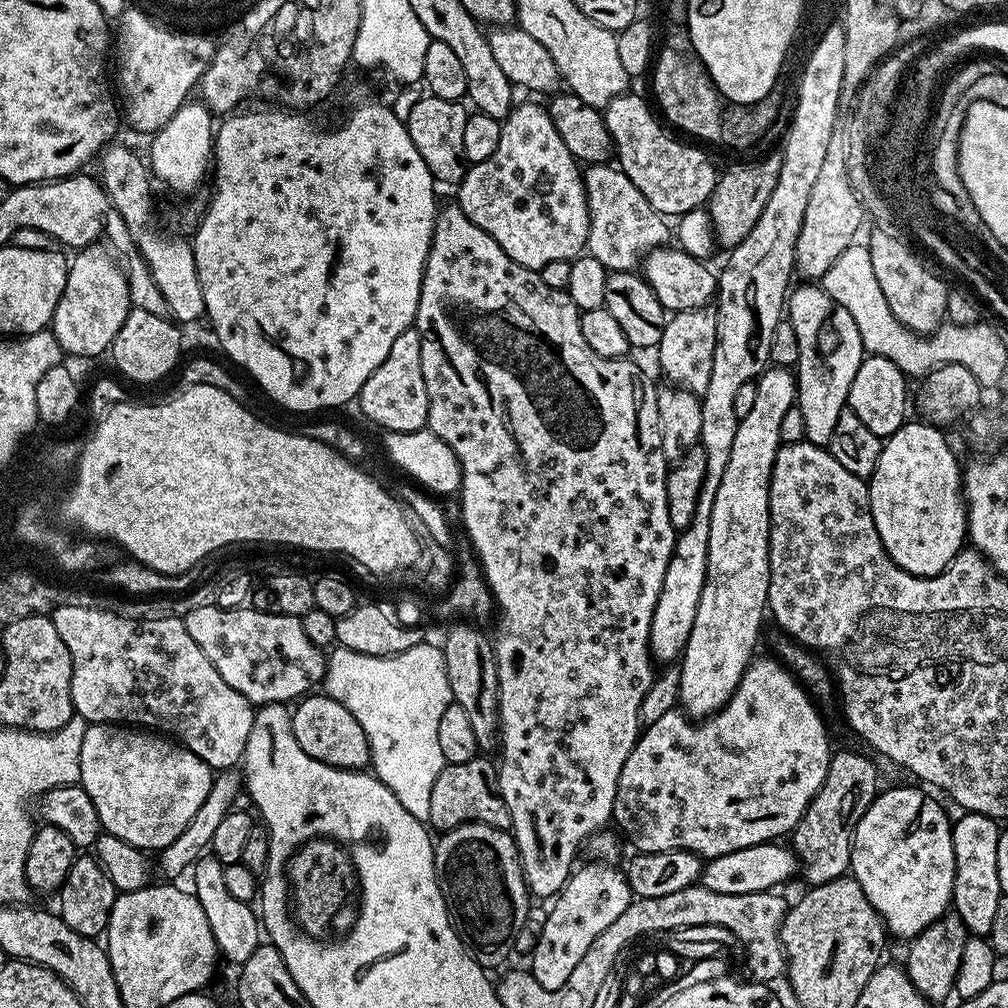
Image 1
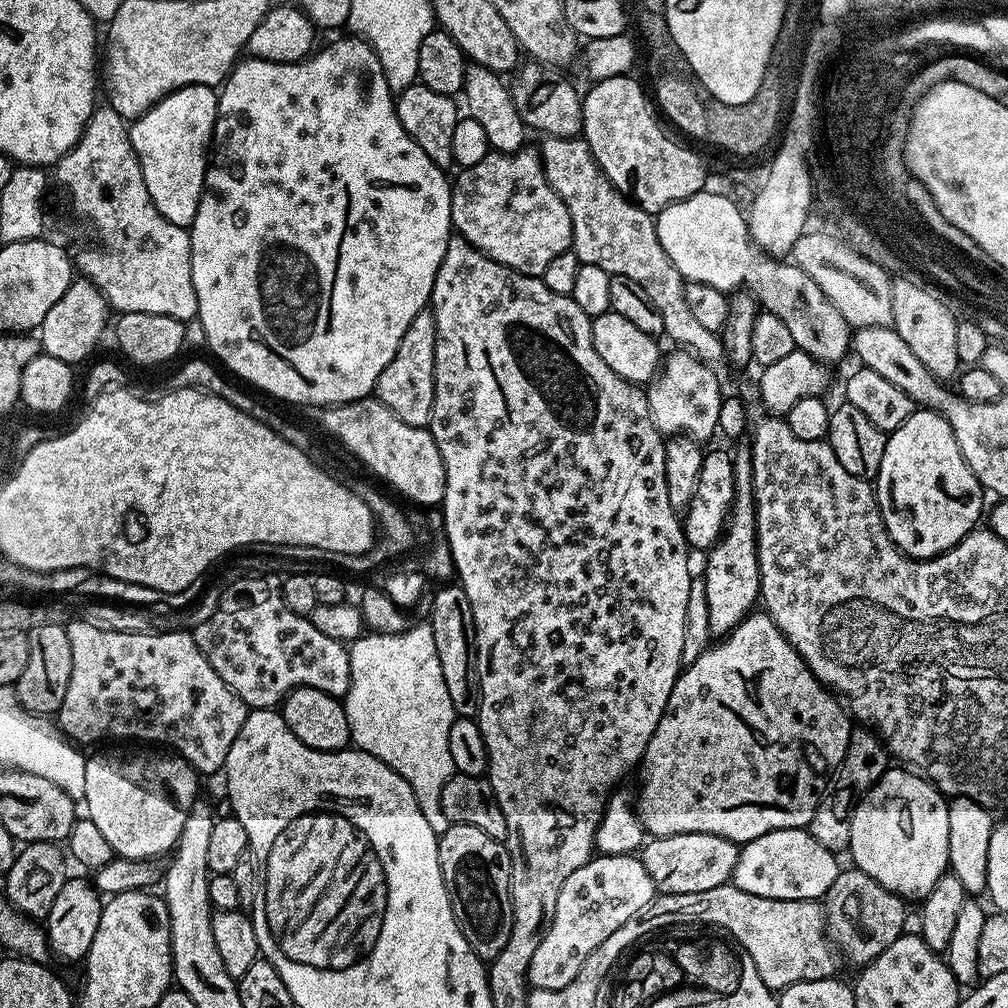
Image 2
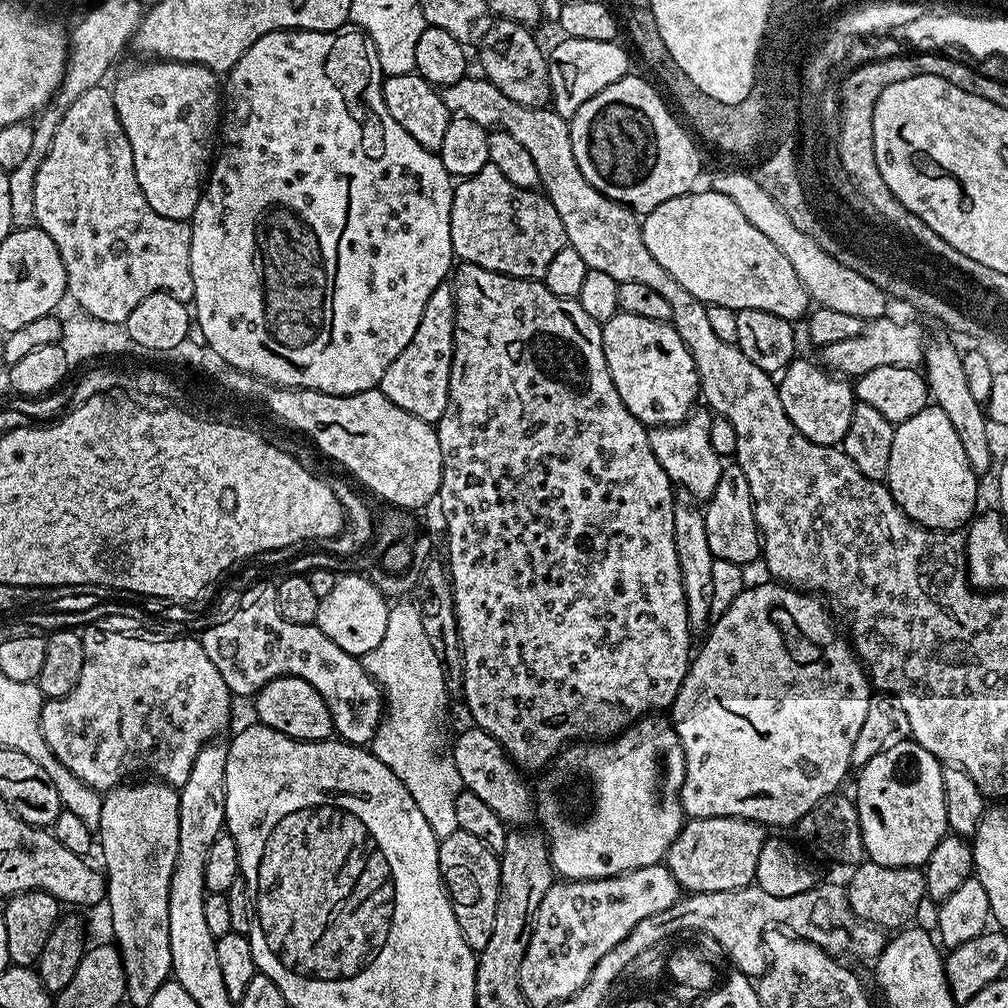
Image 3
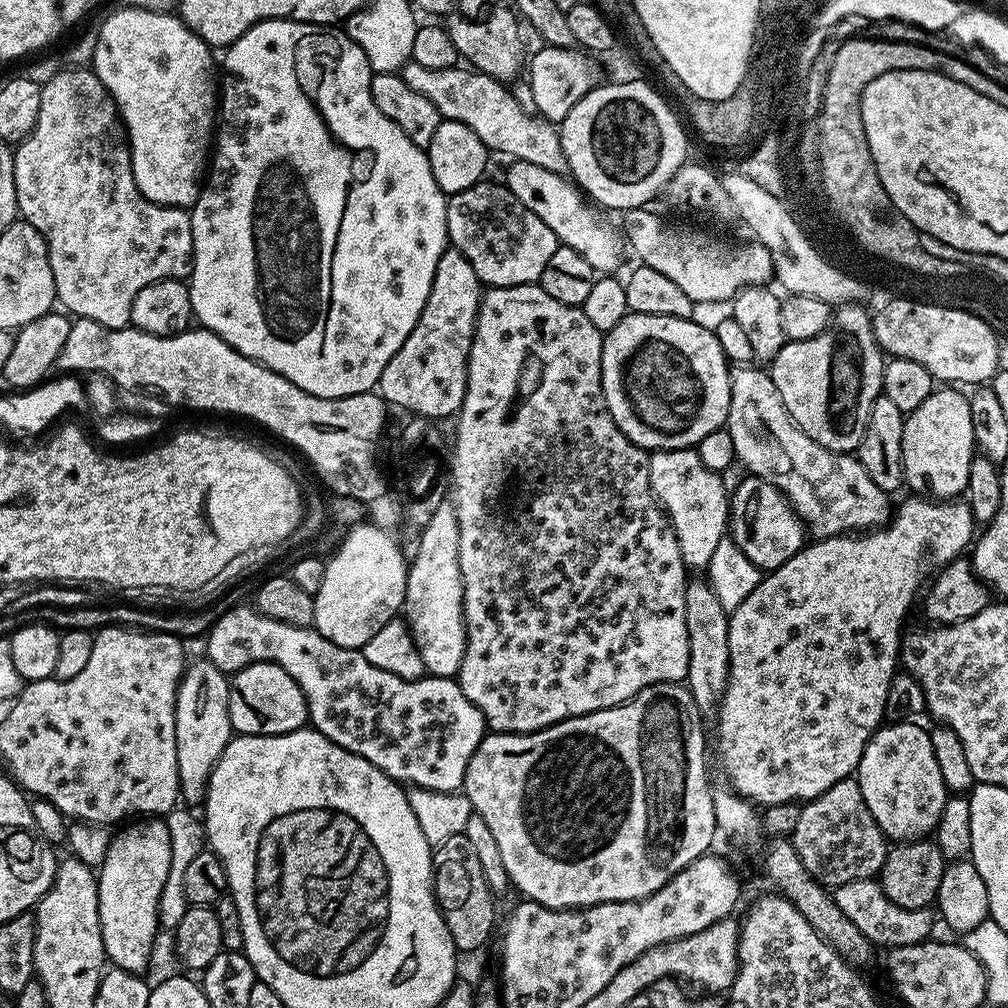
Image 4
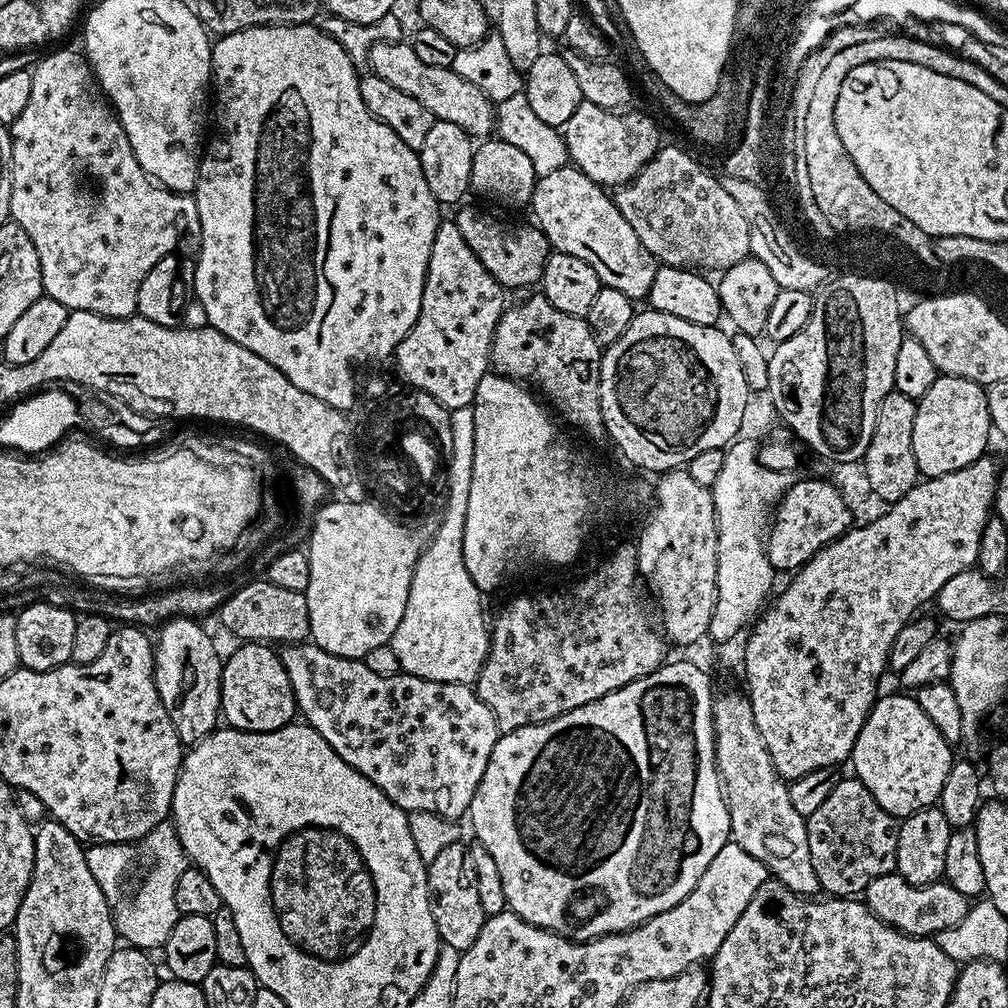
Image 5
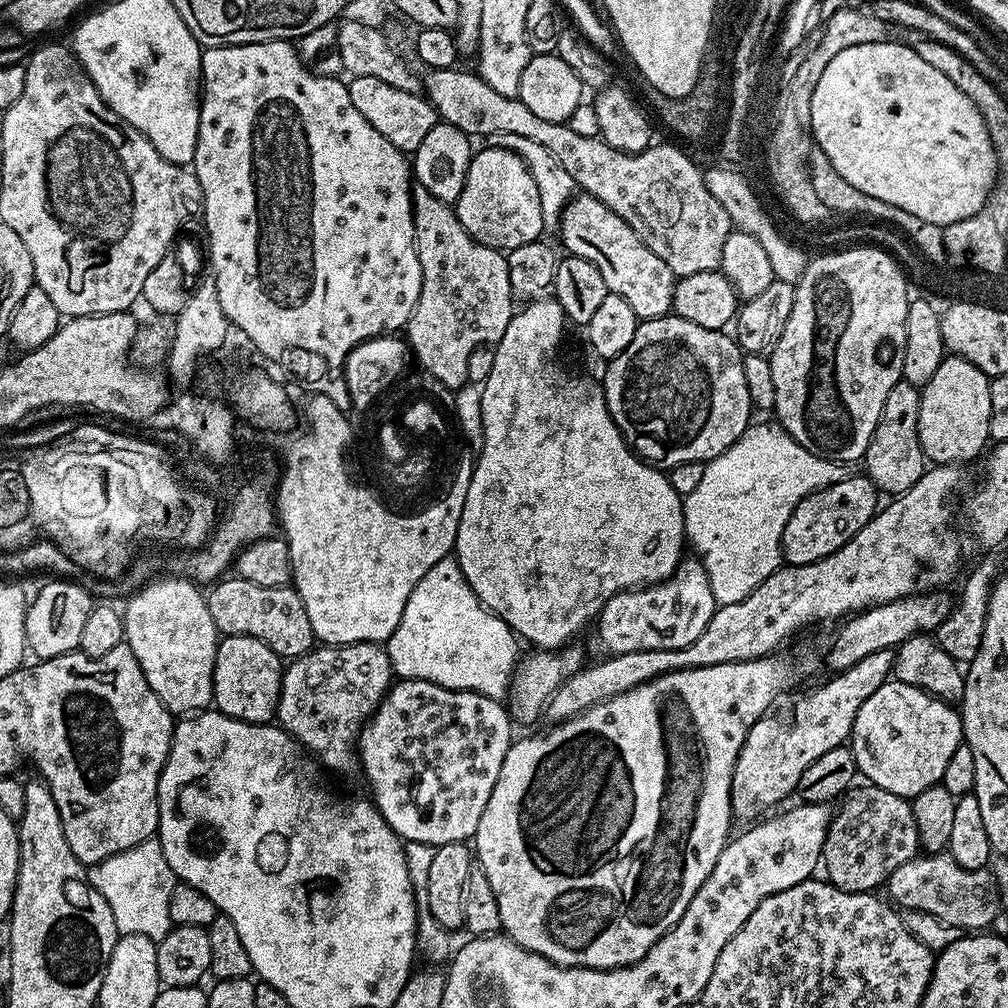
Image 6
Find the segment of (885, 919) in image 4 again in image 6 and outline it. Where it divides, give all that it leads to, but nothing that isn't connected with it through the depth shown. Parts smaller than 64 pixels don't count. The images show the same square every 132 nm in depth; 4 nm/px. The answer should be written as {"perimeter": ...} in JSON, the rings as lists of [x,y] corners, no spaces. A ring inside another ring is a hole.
{"perimeter":[[[947,851],[917,854],[910,862],[902,862],[902,866],[898,866],[898,870],[894,870],[894,874],[890,874],[886,885],[886,891],[888,891],[886,896],[897,909],[903,910],[905,913],[930,914],[950,928],[984,930],[987,929],[984,928],[987,924],[995,922],[996,915],[1000,912],[1000,892],[996,889],[996,880],[990,873],[988,868],[966,870]]]}

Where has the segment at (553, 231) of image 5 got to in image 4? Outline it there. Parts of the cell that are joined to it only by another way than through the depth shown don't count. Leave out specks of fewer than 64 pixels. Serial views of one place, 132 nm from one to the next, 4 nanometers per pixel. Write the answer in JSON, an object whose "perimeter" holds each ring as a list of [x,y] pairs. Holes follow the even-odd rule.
{"perimeter":[[[513,159],[508,173],[502,177],[503,183],[526,206],[526,210],[534,210],[550,230],[554,230],[557,241],[565,248],[573,248],[590,262],[597,273],[612,274],[617,270],[620,259],[626,256],[626,244],[619,235],[612,233],[612,228],[599,216],[601,213],[582,195],[579,187],[567,175],[546,170],[534,162]]]}

